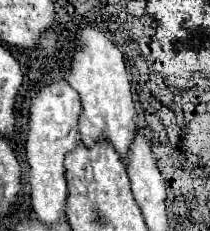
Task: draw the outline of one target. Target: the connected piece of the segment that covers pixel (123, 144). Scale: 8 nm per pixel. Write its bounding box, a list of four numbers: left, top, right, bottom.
[66,26,136,162]

